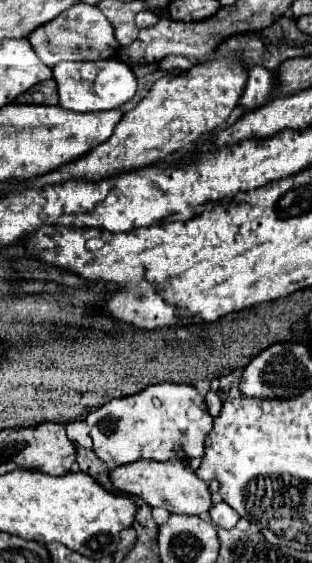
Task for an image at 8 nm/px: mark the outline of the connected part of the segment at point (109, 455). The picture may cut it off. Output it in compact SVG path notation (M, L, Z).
M175 382L151 384L133 396L109 400L105 406L89 412L85 422L91 428L93 452L109 468L141 458L167 462L173 458L191 460L203 456L203 442L213 428L213 416L207 410L205 396L195 386Z

